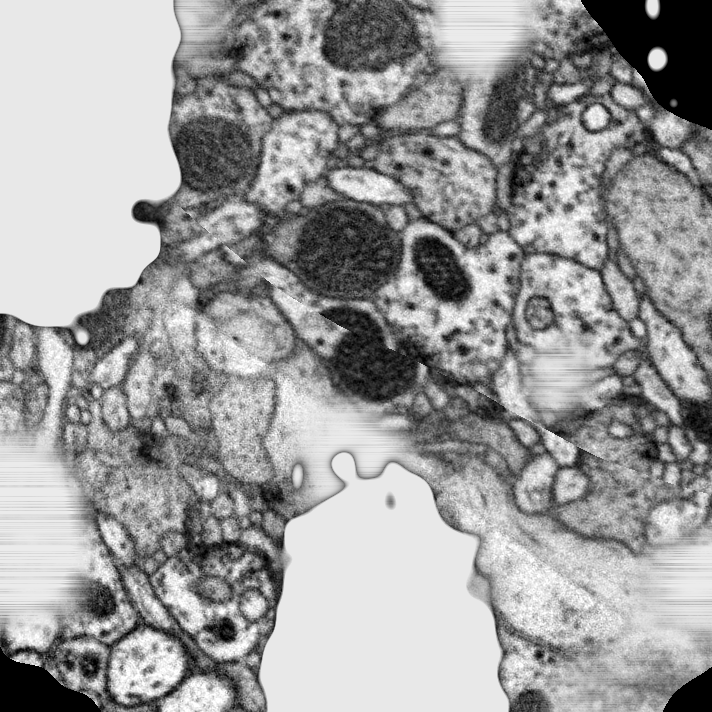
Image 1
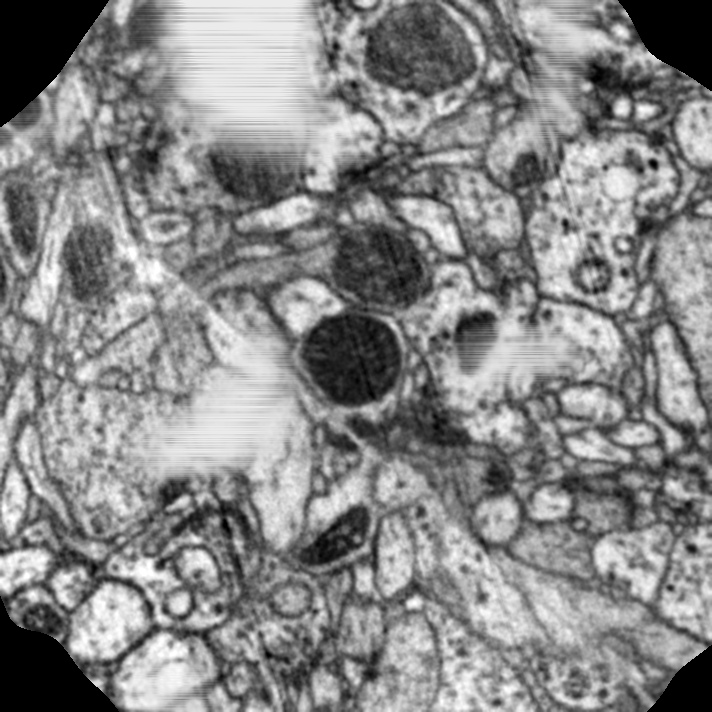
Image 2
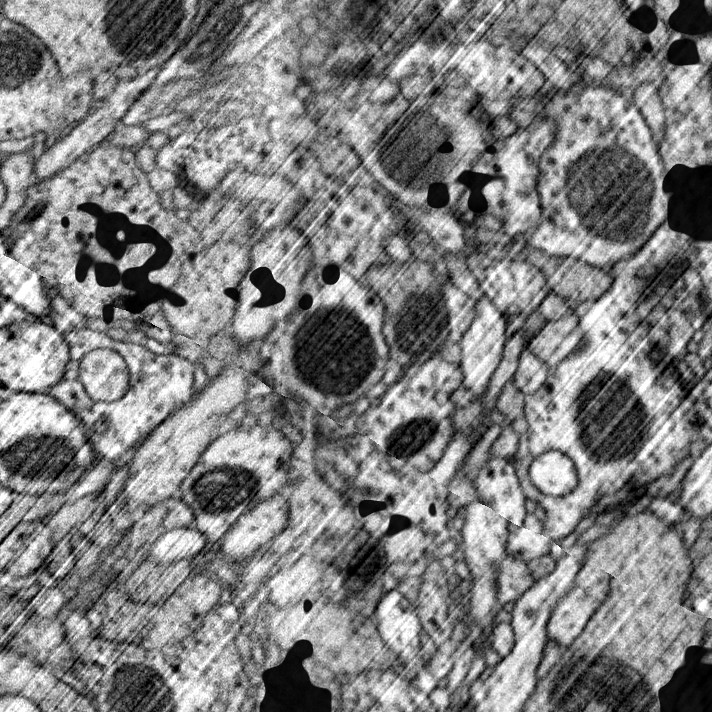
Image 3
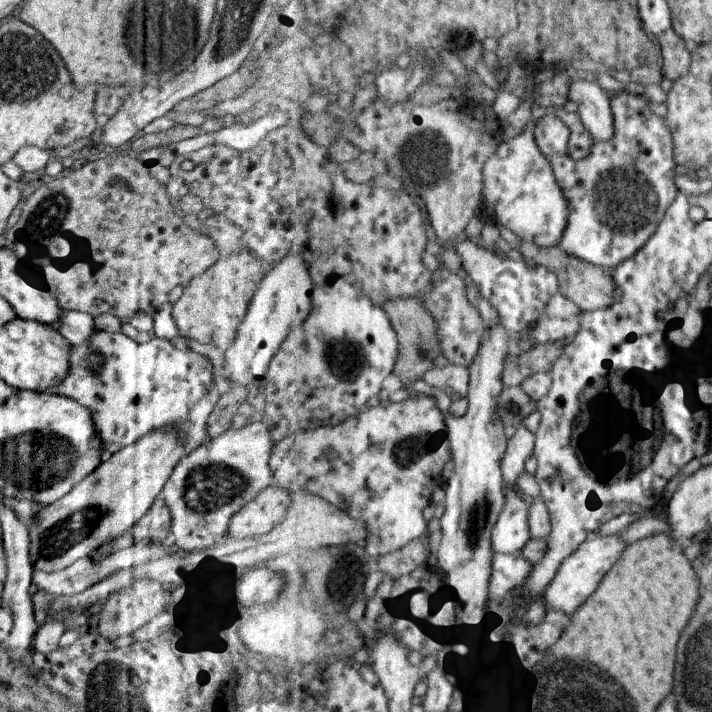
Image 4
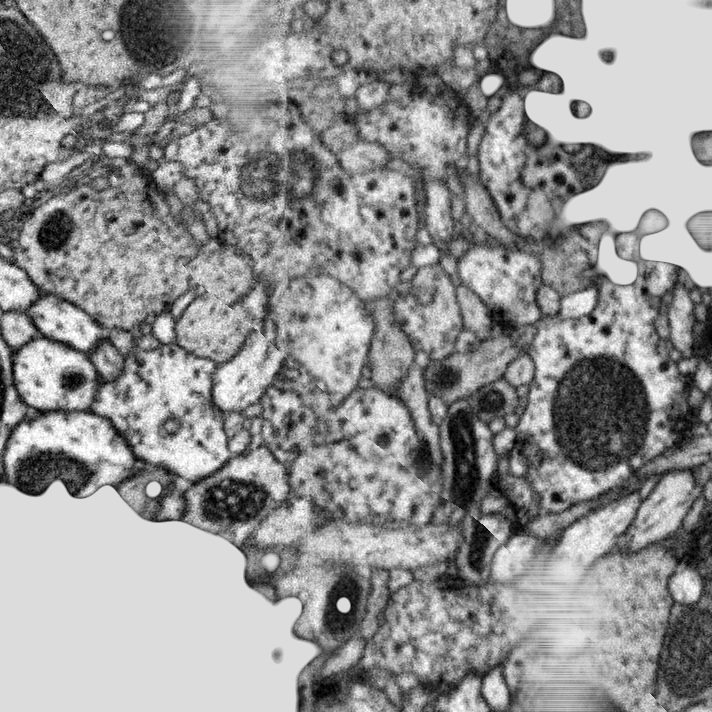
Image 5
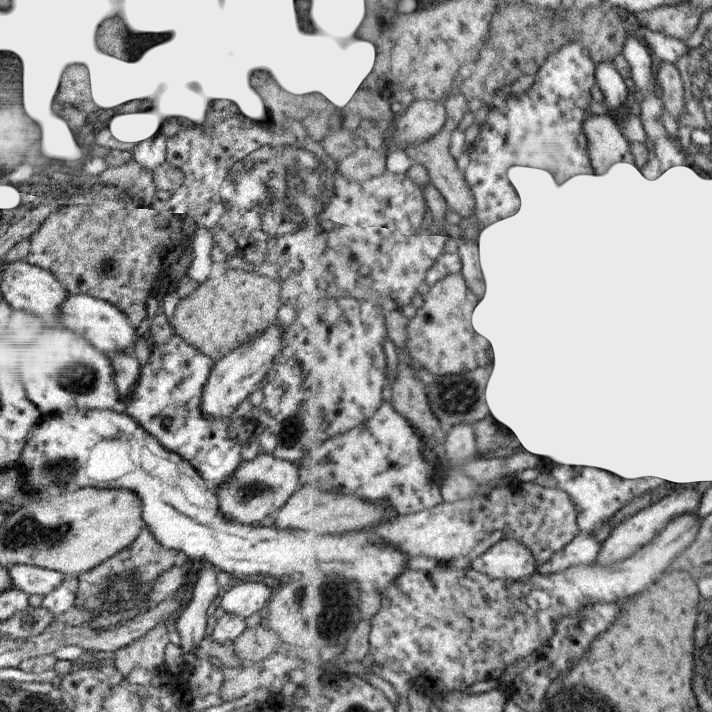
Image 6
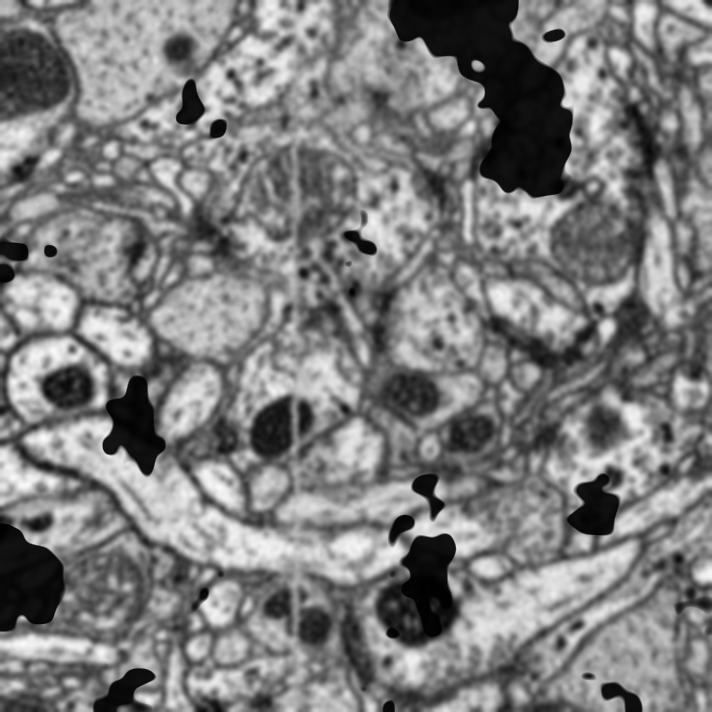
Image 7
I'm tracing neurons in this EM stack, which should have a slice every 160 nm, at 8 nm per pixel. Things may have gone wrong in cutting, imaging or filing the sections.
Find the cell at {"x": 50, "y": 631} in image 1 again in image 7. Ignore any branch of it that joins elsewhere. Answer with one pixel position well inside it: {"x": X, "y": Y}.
{"x": 126, "y": 343}

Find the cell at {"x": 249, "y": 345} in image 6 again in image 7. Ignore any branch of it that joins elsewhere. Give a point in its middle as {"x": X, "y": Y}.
{"x": 194, "y": 396}

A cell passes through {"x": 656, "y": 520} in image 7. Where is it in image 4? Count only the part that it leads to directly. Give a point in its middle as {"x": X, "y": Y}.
{"x": 580, "y": 577}

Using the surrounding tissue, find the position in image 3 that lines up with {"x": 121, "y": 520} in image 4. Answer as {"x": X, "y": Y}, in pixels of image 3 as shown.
{"x": 135, "y": 526}

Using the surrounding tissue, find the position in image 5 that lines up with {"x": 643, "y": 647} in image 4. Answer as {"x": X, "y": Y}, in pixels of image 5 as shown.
{"x": 632, "y": 635}

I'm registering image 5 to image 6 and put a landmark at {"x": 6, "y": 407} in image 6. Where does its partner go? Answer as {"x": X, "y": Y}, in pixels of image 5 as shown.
{"x": 0, "y": 417}

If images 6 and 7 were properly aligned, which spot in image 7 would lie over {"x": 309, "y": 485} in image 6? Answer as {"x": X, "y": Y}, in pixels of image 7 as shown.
{"x": 292, "y": 483}

